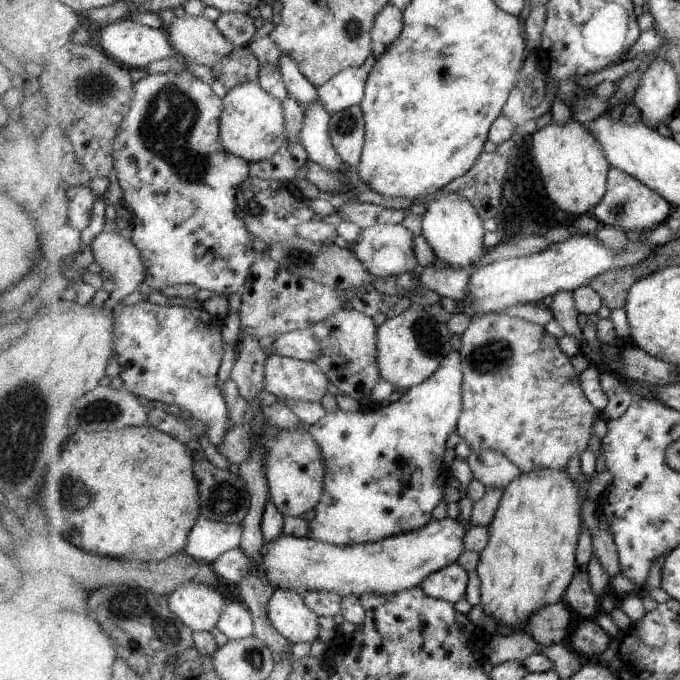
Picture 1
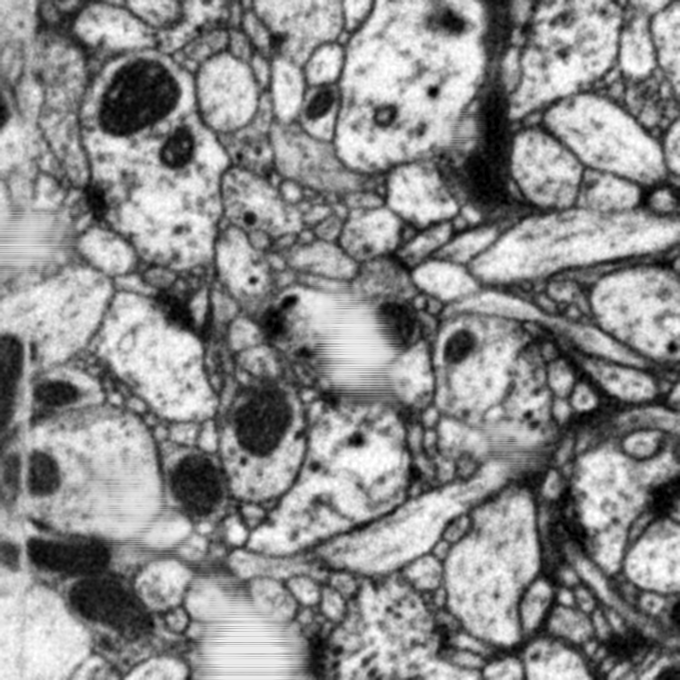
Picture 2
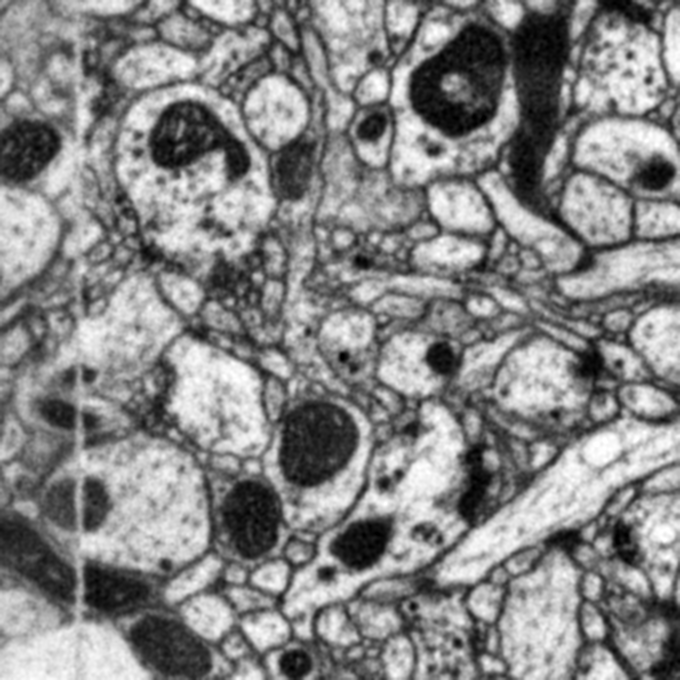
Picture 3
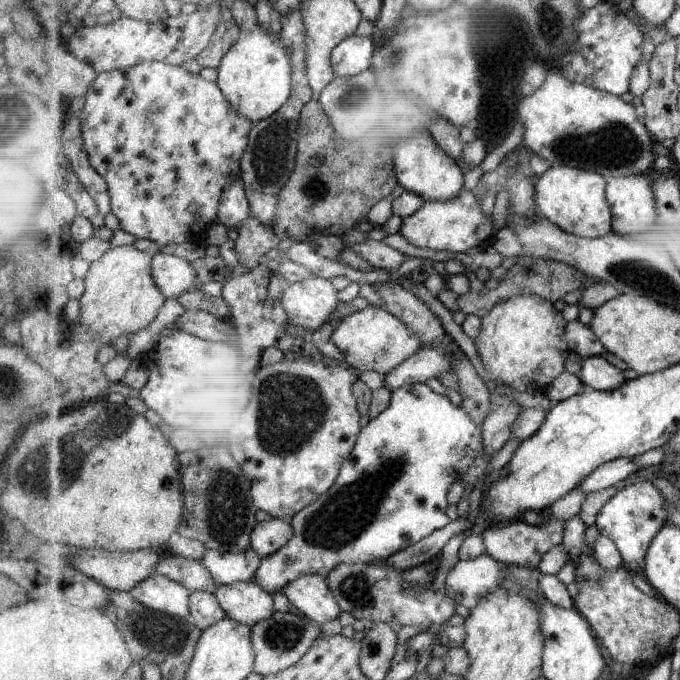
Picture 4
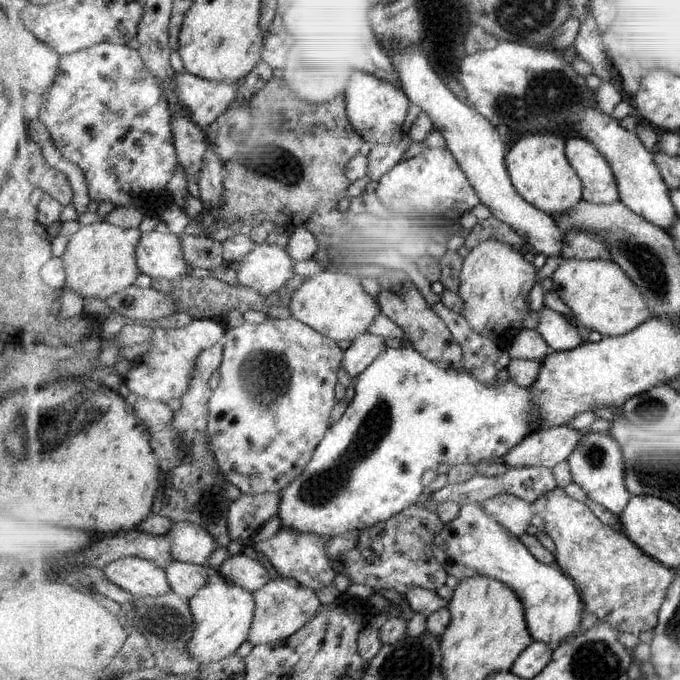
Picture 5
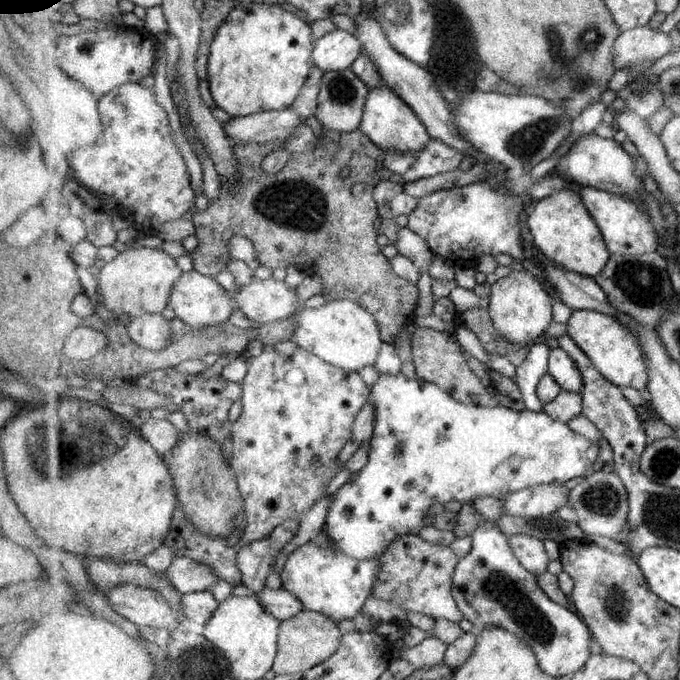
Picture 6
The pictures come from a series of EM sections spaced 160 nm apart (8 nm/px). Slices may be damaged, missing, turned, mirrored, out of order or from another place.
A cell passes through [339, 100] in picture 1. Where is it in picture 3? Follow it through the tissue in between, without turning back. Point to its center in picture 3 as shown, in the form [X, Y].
[375, 90]

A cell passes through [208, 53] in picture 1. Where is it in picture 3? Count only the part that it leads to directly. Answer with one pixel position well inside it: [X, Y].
[176, 28]

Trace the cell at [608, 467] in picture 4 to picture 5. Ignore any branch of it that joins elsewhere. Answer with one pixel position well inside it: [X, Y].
[551, 448]

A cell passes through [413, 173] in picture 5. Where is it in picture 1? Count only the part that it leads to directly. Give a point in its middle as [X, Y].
[387, 251]

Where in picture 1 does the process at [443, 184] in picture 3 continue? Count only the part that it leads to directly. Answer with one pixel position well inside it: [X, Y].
[452, 225]

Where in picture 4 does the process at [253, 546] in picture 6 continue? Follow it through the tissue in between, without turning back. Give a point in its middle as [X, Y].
[269, 537]

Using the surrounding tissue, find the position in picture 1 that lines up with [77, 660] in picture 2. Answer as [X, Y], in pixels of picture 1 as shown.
[108, 676]

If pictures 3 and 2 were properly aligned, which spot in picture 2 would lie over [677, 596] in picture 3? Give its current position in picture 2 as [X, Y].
[621, 568]

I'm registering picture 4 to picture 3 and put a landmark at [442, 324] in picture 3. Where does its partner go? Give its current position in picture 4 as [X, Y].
[417, 305]

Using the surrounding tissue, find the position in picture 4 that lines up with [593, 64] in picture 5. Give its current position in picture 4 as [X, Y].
[629, 102]

